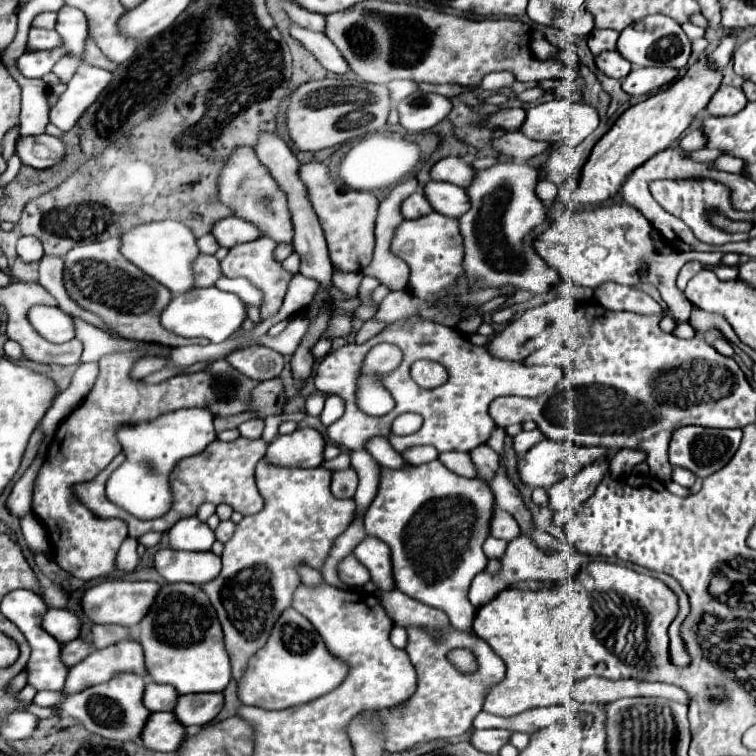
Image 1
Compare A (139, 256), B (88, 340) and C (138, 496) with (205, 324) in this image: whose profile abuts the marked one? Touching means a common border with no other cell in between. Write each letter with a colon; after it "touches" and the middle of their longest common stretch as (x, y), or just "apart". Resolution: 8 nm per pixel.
A: touches (185, 292)
B: apart
C: apart

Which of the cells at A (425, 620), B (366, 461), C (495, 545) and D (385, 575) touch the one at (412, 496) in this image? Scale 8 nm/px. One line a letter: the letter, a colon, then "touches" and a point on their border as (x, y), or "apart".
A: touches (425, 603)
B: touches (376, 491)
C: touches (482, 548)
D: touches (390, 556)

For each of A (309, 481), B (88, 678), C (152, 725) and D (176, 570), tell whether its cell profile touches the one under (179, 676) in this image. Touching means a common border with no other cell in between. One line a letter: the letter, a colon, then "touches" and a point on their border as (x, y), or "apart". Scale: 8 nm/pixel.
A: touches (221, 628)
B: touches (144, 657)
C: apart
D: touches (183, 582)

